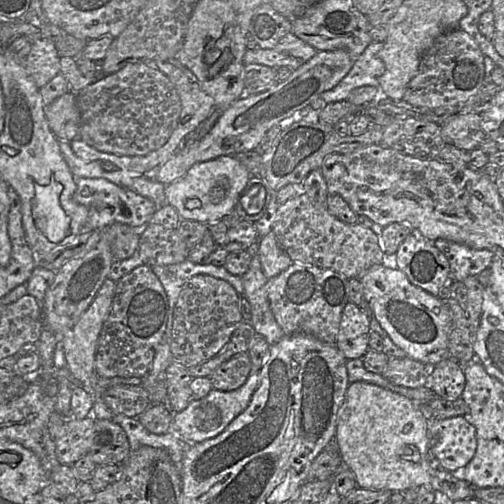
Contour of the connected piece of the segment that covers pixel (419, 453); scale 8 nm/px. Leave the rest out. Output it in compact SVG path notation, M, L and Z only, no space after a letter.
M368 382L350 383L337 419L334 441L340 453L343 467L355 476L357 487L367 490L405 492L409 488L425 486L434 492L442 492L449 500L474 498L475 487L457 478L443 468L436 470L428 461L428 420L409 398Z

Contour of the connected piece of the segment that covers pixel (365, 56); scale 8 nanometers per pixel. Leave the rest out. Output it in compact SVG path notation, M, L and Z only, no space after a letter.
M371 42L362 55L354 60L350 72L333 89L323 92L319 97L328 103L346 101L356 88L374 86L379 88L380 78L385 72L381 58L382 42Z

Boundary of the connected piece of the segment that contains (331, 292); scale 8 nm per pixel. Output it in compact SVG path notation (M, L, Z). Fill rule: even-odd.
M293 262L279 275L268 279L266 290L274 317L285 335L307 334L336 345L339 324L348 298L348 279L332 270Z

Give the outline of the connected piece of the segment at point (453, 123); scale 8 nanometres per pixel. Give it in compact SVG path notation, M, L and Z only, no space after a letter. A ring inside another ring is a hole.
M478 113L458 114L440 126L446 144L468 152L478 148L486 137Z

